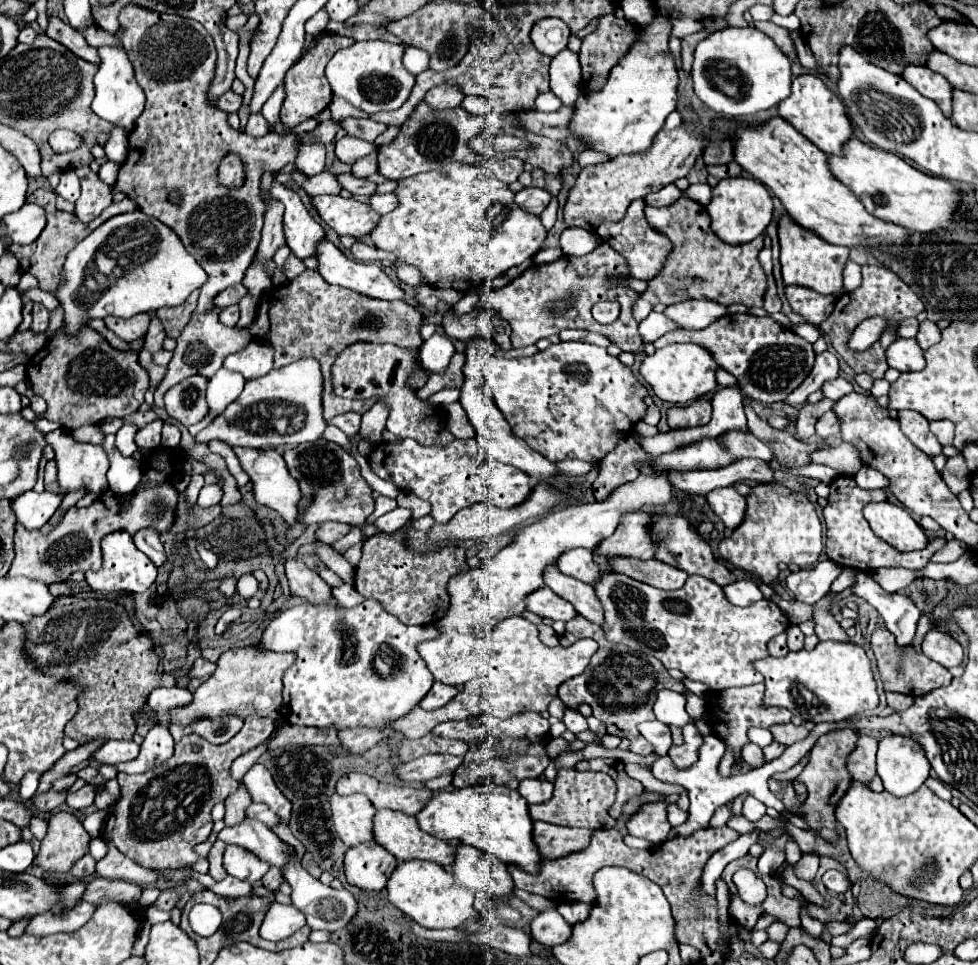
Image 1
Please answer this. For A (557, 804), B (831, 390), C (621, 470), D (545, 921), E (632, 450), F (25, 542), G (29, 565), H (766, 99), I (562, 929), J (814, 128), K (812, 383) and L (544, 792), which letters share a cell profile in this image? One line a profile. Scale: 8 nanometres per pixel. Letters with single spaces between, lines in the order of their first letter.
A
B
C E
D I
F G
H
J
K
L

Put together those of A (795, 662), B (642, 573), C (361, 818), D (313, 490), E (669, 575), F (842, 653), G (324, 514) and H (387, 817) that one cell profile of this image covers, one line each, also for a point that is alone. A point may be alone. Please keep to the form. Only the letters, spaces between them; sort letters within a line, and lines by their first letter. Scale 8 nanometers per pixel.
A F
B E
C
D G
H

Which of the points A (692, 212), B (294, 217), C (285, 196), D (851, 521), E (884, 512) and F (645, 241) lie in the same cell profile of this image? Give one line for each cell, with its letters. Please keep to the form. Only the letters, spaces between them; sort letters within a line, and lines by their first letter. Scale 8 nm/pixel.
A
B C
D
E
F

